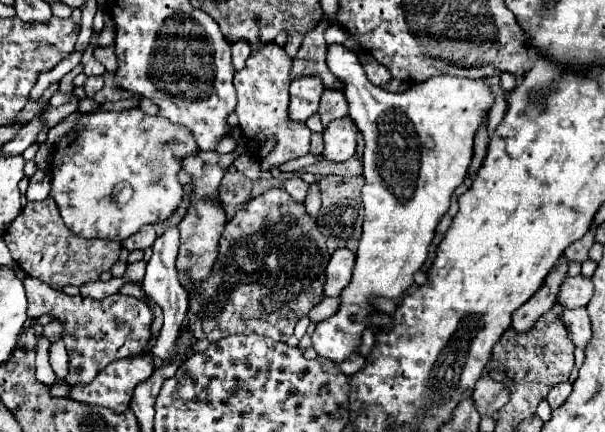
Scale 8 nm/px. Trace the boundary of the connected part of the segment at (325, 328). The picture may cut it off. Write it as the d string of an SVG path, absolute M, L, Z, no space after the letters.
M341 44L329 46L327 66L335 78L345 80L345 98L351 118L365 138L363 154L363 236L351 284L341 292L339 312L319 322L311 340L321 358L347 360L357 352L367 314L375 312L371 298L399 298L413 284L413 274L423 266L435 226L449 210L455 188L463 182L473 158L475 134L485 122L495 98L483 80L435 76L403 92L385 92L373 86L357 54Z

